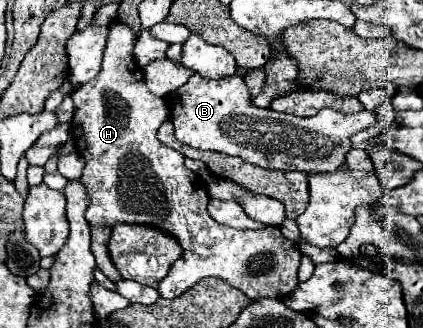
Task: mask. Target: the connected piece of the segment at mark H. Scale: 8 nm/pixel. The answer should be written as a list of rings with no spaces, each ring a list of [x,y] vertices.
[[[112,22],[108,28],[106,50],[102,58],[100,74],[88,84],[76,88],[72,92],[74,100],[74,120],[72,120],[72,140],[76,144],[76,152],[84,156],[86,168],[80,178],[84,188],[88,190],[88,210],[86,220],[90,226],[114,226],[118,222],[136,222],[158,226],[160,230],[172,234],[180,240],[184,254],[170,268],[168,276],[160,282],[158,292],[162,298],[178,298],[184,290],[192,288],[196,282],[208,276],[218,276],[226,280],[230,286],[240,288],[250,300],[256,298],[284,298],[298,286],[298,268],[302,254],[296,244],[282,238],[276,226],[266,226],[264,230],[236,230],[230,226],[218,224],[208,214],[208,190],[198,174],[184,166],[184,156],[174,148],[168,148],[158,142],[156,130],[168,118],[166,100],[152,94],[144,82],[142,68],[134,60],[134,44],[136,34],[132,28],[122,22]]]

